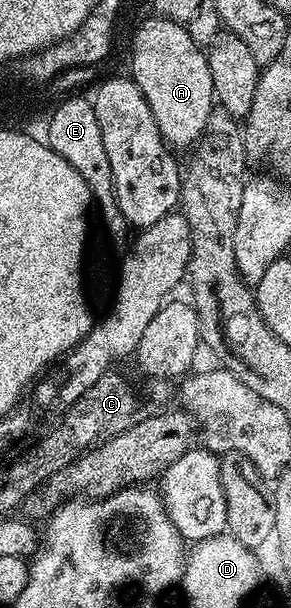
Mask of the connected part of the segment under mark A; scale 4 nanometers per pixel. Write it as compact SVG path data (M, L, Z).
M151 16L136 30L132 38L132 71L130 77L138 84L140 91L150 104L150 112L154 112L154 120L160 125L160 132L169 147L195 147L196 141L206 128L206 120L214 109L214 95L210 80L210 64L208 55L190 36L187 25L175 22L172 18Z

